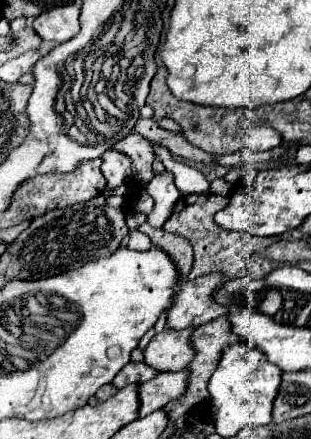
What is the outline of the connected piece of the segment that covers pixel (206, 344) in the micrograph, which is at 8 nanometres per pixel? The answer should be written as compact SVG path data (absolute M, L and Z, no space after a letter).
M227 316L217 318L215 322L211 322L211 324L207 324L207 326L201 326L199 330L193 330L189 344L191 344L191 348L195 350L195 358L193 358L193 360L191 360L191 364L187 366L187 372L189 372L187 390L185 390L185 394L183 394L183 396L179 396L177 400L173 400L171 404L167 404L167 406L163 408L169 420L177 420L177 418L179 418L179 416L183 416L187 410L191 410L191 406L201 404L201 402L205 402L205 400L209 398L207 382L209 382L211 374L215 372L217 362L221 360L221 352L223 352L223 348L225 348L225 346L229 346L229 344L235 344L235 342L241 342L241 340L243 340L243 338L235 338L235 336L231 334L231 324L227 322Z

